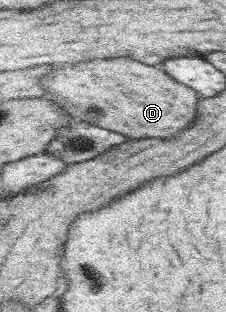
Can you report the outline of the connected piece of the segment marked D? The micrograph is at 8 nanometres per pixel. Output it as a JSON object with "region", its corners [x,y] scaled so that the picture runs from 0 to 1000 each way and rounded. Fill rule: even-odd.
{"region":[[[580,183],[420,189],[420,196],[358,202],[358,208],[230,221],[186,250],[181,272],[204,292],[235,298],[235,324],[270,333],[279,353],[332,385],[394,391],[478,417],[518,413],[504,420],[509,426],[544,426],[562,439],[597,439],[615,449],[642,446],[642,439],[783,433],[792,420],[819,420],[845,407],[854,388],[872,388],[876,375],[872,317],[881,317],[881,298],[863,285],[774,260],[765,247],[704,228],[695,215],[633,208],[624,196],[597,196]],[[296,247],[332,247],[332,253],[350,253],[350,266],[296,266],[288,260]]]}

